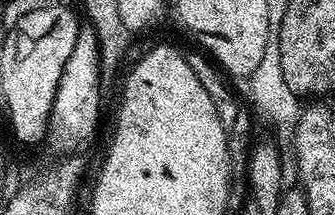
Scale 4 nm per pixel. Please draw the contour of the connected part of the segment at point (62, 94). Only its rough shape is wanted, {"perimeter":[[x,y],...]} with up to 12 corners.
{"perimeter":[[78,30],[46,136],[54,153],[91,140],[100,117],[100,51]]}

